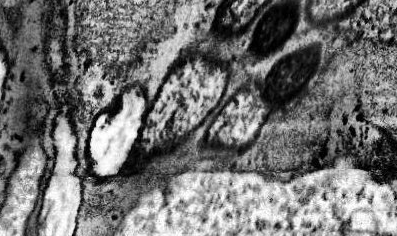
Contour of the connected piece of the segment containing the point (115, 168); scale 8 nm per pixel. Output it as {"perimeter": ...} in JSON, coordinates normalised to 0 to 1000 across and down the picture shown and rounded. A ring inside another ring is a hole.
{"perimeter":[[[332,369],[312,386],[297,419],[297,462],[262,470],[242,496],[242,521],[227,555],[222,589],[222,674],[227,674],[227,742],[242,750],[247,767],[267,767],[287,742],[302,742],[302,725],[317,708],[327,682],[327,657],[338,640],[338,614],[353,581],[353,547],[363,530],[363,487],[368,487],[368,411],[348,369]]]}

